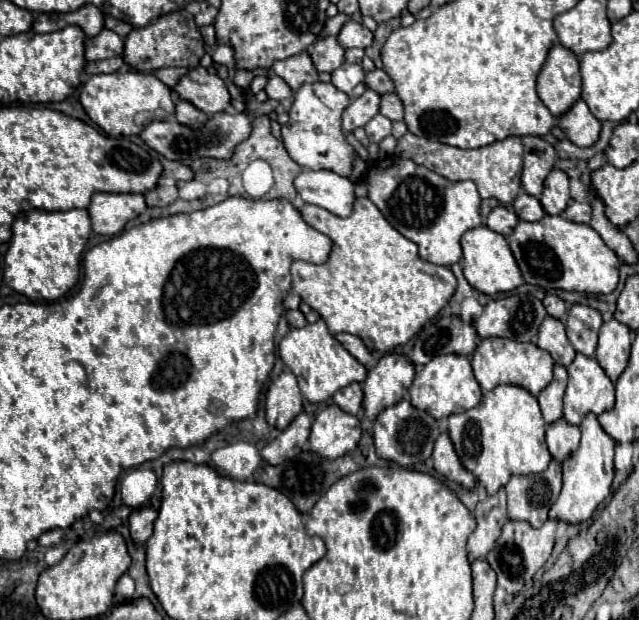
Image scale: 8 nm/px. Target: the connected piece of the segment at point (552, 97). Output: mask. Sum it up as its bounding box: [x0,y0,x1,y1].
[536,43,582,117]

